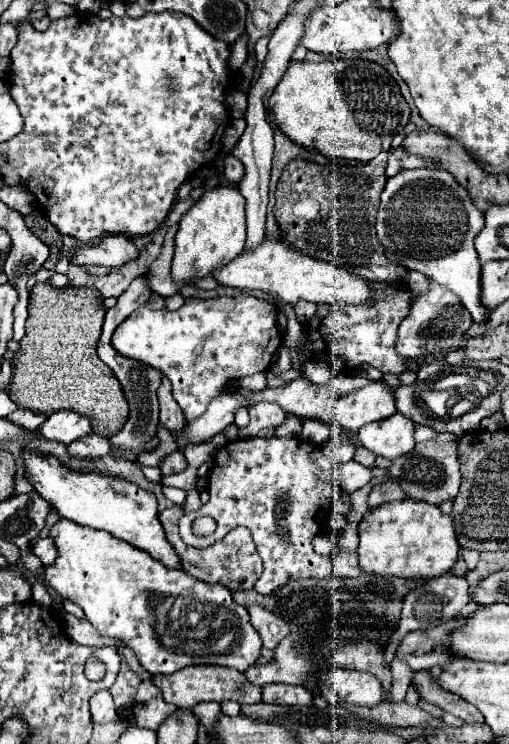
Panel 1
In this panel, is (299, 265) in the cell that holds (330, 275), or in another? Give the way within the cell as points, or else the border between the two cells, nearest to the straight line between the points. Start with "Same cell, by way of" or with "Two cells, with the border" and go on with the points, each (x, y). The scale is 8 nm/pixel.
Same cell, by way of (298, 276)

